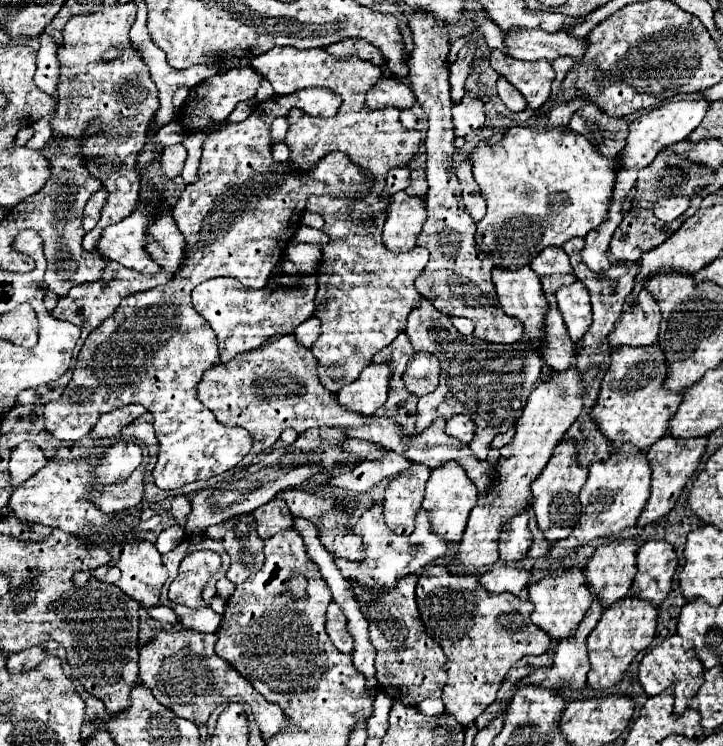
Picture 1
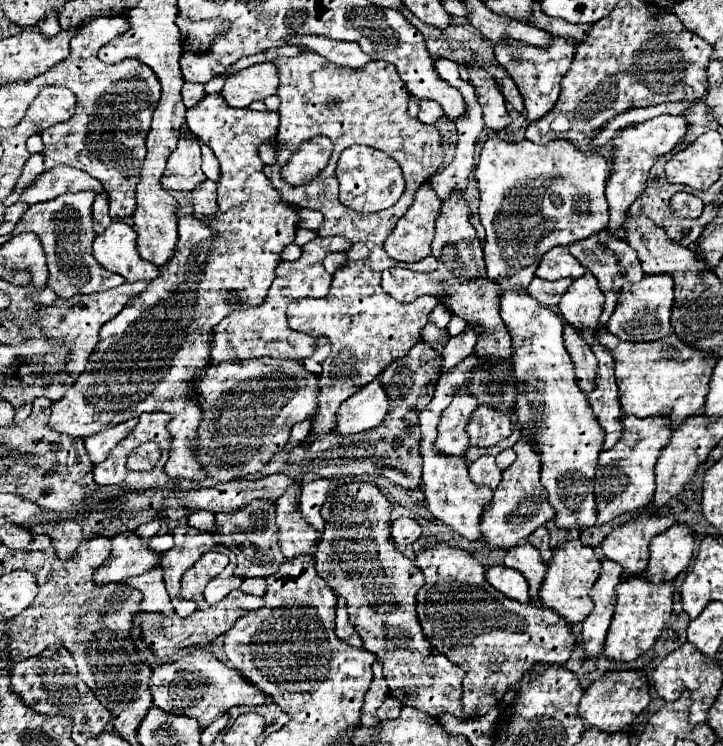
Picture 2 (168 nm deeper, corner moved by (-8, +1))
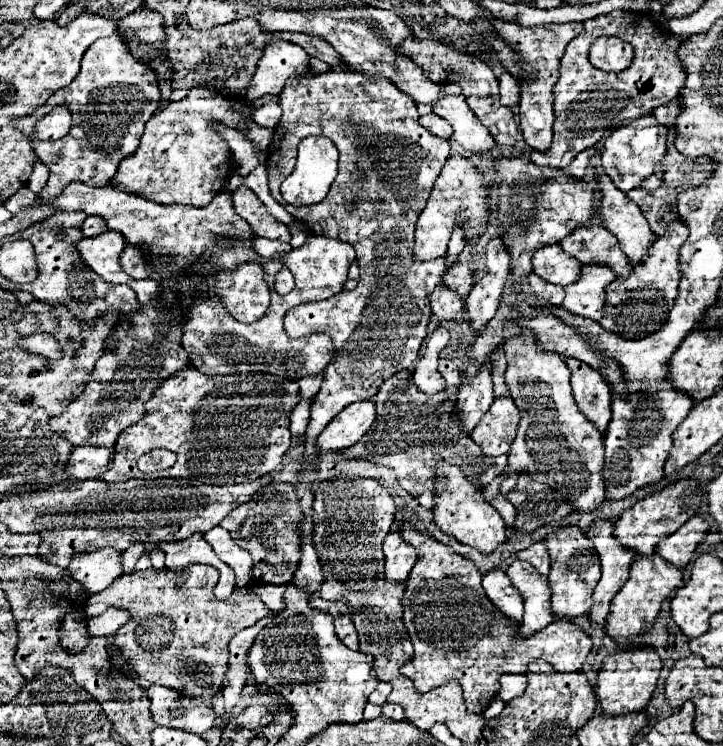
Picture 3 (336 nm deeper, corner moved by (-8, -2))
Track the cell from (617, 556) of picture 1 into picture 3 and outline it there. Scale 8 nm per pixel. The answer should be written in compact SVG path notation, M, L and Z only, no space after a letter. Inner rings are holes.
M682 479L666 489L638 501L634 507L626 509L620 519L614 525L614 537L628 549L632 549L640 557L650 557L654 555L654 547L662 541L662 537L674 533L680 529L700 507L702 503L702 491L696 487L696 481L692 479Z

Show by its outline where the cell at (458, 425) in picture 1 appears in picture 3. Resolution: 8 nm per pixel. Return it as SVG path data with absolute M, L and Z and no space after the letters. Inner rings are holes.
M498 397L490 411L480 419L476 431L472 431L472 441L488 457L498 457L510 451L510 445L516 435L518 409L510 397Z

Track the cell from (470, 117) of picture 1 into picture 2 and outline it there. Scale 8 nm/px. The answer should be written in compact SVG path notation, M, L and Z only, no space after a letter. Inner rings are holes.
M466 62L466 66L468 66L468 72L470 72L470 82L476 90L476 98L480 102L482 110L484 110L486 128L492 128L496 132L504 130L506 126L512 124L512 118L506 110L500 86L492 78L492 74L488 74L484 68L478 68L472 62Z

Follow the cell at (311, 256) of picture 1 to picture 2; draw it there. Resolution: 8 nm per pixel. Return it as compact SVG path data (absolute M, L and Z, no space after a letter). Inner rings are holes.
M328 254L326 256L326 260L324 260L324 268L330 272L330 274L334 274L338 268L344 268L344 264L346 264L346 254Z

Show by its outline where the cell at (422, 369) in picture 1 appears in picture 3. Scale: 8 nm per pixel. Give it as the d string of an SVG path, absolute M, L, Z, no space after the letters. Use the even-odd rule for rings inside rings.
M494 237L486 247L486 275L472 287L466 299L468 325L472 335L478 335L484 329L484 325L492 319L500 303L506 279L508 279L508 253L504 251L500 237Z

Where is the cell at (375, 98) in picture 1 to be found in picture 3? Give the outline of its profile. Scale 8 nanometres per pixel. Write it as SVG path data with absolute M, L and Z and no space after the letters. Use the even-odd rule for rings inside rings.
M434 113L422 115L422 117L420 117L420 123L422 123L430 133L434 133L434 135L438 135L438 137L448 139L448 137L452 135L452 127L448 125L448 121L442 119L442 117L436 117Z

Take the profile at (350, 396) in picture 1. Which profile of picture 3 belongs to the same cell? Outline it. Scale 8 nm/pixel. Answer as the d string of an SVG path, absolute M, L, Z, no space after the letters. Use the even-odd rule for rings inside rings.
M356 401L348 405L344 411L328 423L328 427L320 433L316 445L320 451L338 451L350 447L362 439L362 435L370 429L376 419L374 401Z

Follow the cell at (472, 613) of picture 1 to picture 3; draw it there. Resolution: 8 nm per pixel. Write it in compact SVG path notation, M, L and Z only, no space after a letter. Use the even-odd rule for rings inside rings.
M404 525L404 539L416 547L418 559L416 565L412 567L408 581L406 581L406 593L404 593L404 625L408 629L408 635L414 643L414 659L412 663L406 663L402 667L402 675L410 677L420 693L430 691L436 685L442 685L450 679L458 679L462 689L464 689L464 699L466 699L466 709L470 713L482 713L488 703L498 695L500 689L500 675L502 673L526 673L526 667L534 659L544 659L548 661L556 671L580 671L588 651L592 649L590 637L570 623L568 619L558 619L552 621L548 627L536 631L530 637L524 637L520 631L520 625L514 625L504 613L498 611L486 597L482 589L482 579L478 567L468 559L452 551L452 547L444 545L433 537L412 537L408 525Z

